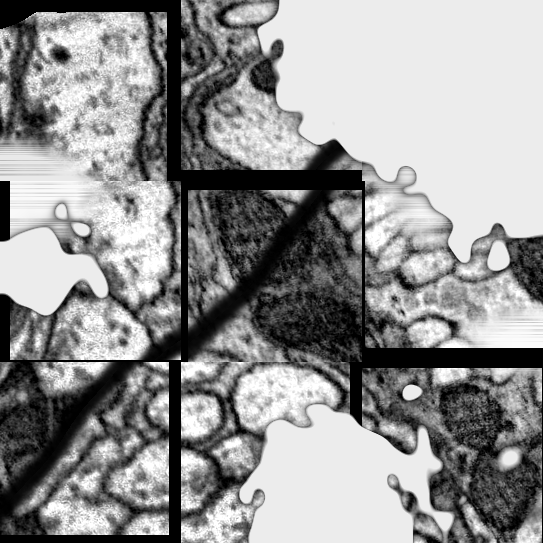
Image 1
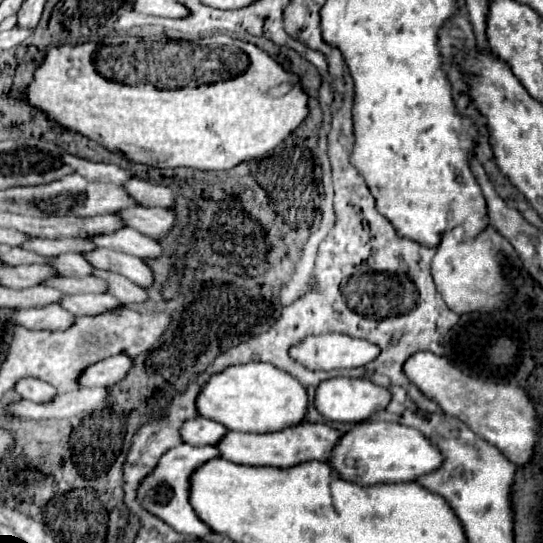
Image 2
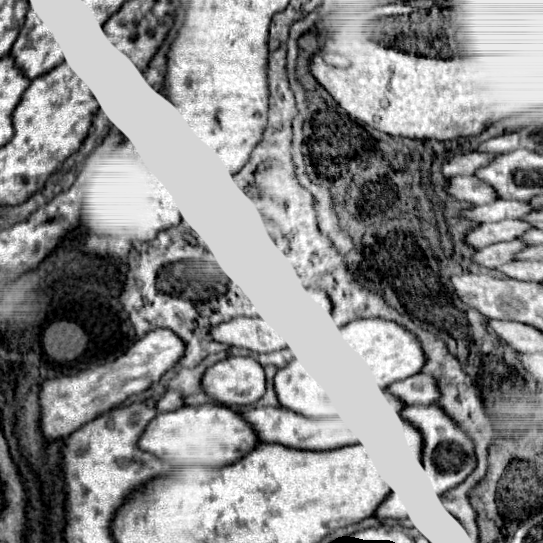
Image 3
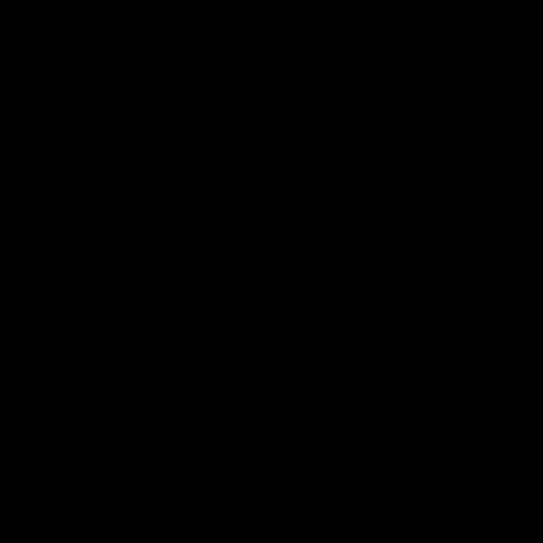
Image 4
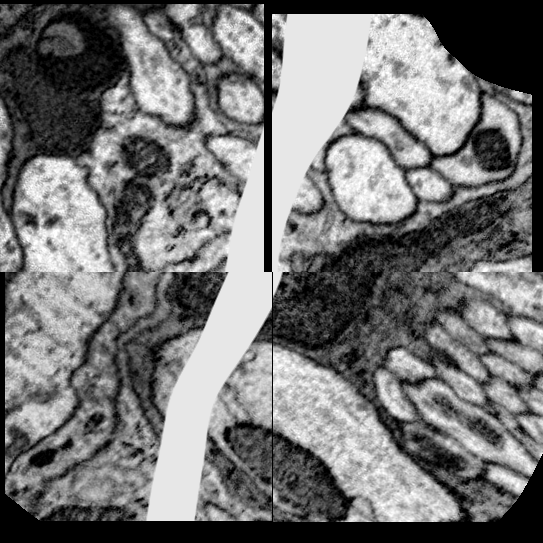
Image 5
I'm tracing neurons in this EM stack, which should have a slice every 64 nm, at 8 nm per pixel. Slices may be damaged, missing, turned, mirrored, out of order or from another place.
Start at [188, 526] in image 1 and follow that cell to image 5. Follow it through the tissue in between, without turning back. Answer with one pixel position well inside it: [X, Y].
[392, 24]

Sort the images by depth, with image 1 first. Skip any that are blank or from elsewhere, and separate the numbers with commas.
1, 2, 3, 5

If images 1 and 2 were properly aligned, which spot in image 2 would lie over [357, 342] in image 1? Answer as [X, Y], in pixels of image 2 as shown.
[198, 347]

